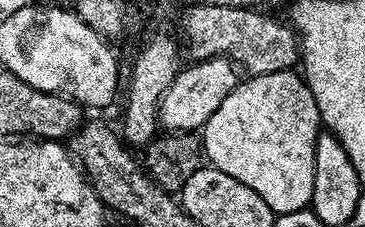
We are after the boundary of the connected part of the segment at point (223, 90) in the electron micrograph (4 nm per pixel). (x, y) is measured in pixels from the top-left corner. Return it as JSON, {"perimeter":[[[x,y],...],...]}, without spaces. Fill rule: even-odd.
{"perimeter":[[[225,56],[208,58],[190,62],[179,71],[178,77],[168,86],[158,104],[158,123],[167,133],[197,133],[205,128],[208,118],[220,110],[220,102],[232,94],[232,90],[240,83],[240,72],[233,60]]]}

